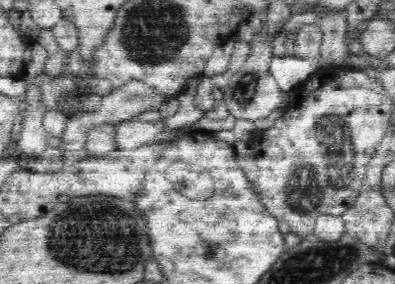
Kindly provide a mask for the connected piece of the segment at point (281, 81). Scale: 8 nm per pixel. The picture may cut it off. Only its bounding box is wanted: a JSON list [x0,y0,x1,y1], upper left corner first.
[269,56,318,93]

